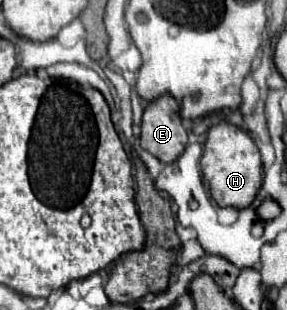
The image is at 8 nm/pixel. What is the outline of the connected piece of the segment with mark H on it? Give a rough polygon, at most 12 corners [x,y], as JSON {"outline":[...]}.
{"outline":[[209,129],[201,171],[219,207],[245,209],[263,163],[249,133]]}

